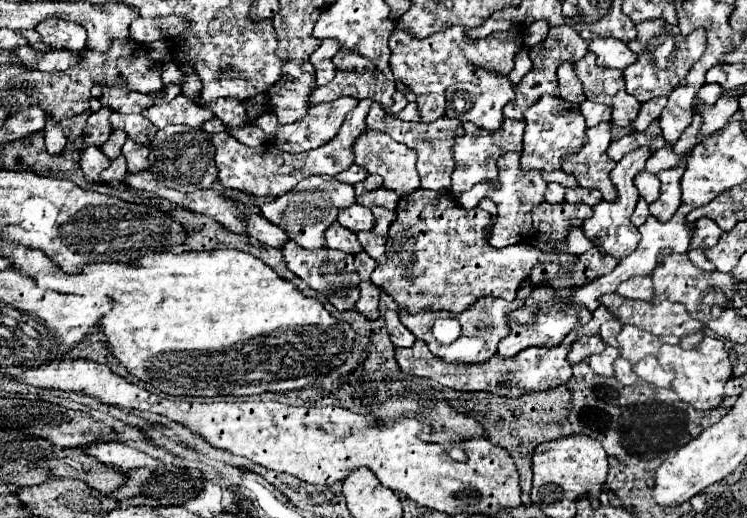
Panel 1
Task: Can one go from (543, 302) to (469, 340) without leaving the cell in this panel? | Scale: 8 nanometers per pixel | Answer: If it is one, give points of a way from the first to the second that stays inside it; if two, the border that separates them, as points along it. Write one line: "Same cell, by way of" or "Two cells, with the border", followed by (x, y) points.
Two cells, with the border (496, 355), (501, 340), (504, 340), (510, 332), (508, 315), (512, 311), (521, 309), (524, 301)

